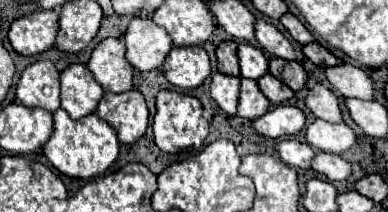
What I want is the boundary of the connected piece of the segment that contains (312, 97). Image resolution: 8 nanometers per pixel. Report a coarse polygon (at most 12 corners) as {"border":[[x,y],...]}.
{"border":[[324,85],[310,89],[306,107],[328,123],[342,123],[338,97]]}

